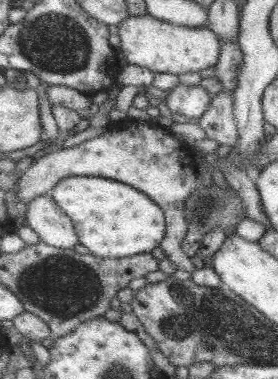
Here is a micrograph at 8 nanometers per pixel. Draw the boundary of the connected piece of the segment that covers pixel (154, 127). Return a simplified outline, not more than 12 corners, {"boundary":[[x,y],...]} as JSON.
{"boundary":[[130,123],[43,155],[29,204],[72,176],[134,186],[165,209],[161,249],[180,269],[196,152],[168,124]]}

